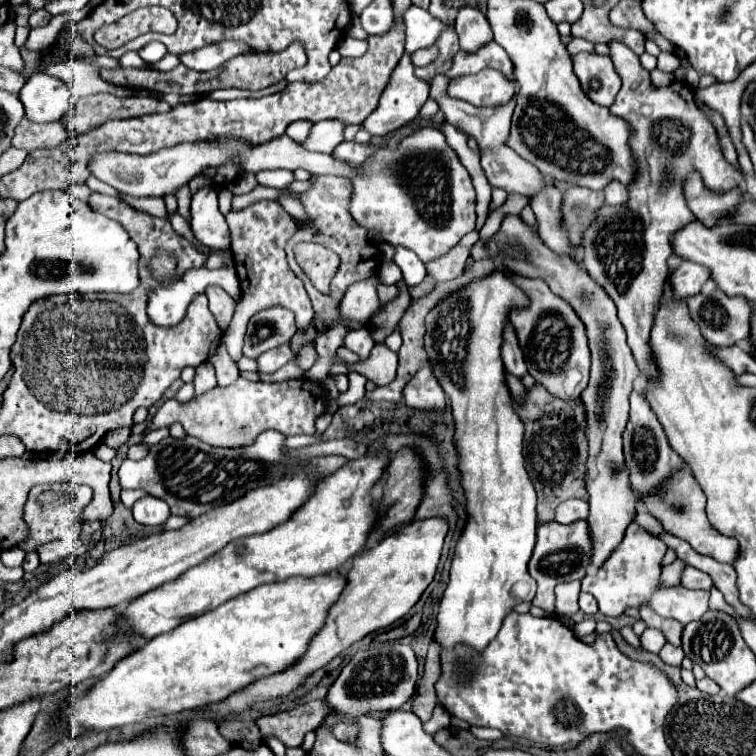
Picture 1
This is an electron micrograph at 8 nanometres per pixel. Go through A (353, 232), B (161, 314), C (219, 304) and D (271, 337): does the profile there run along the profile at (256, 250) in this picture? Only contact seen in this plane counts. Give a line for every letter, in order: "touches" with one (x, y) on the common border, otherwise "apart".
A: touches (295, 273)
B: touches (238, 279)
C: touches (231, 318)
D: touches (263, 309)

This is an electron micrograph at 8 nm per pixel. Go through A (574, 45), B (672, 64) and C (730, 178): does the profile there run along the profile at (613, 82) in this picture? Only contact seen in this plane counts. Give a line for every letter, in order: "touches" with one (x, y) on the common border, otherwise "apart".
A: touches (582, 52)
B: apart
C: touches (618, 75)

